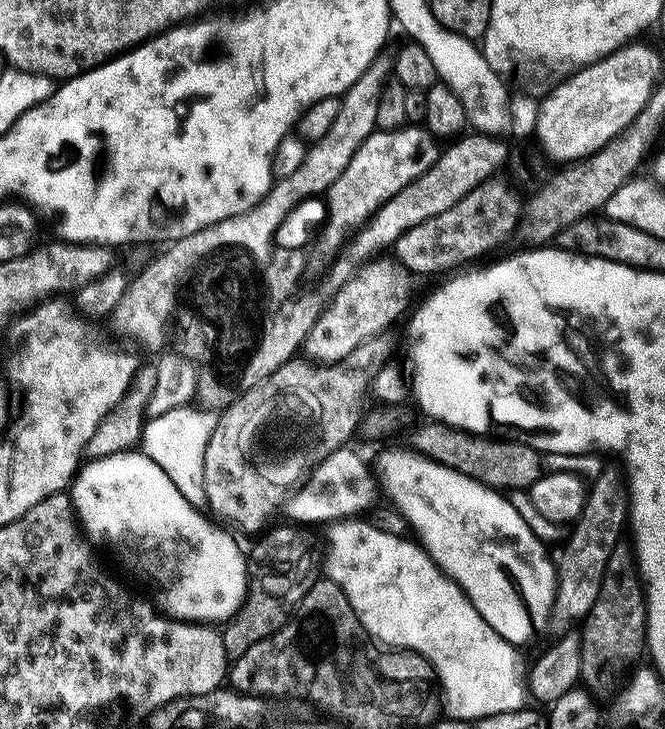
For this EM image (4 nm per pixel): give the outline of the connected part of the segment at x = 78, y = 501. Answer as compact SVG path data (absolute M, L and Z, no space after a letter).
M140 450L119 452L104 456L101 460L91 459L79 469L70 485L72 507L82 530L89 541L97 545L113 544L125 552L156 584L168 584L164 588L163 611L177 620L189 622L227 622L240 608L248 593L250 564L240 553L240 548L223 532L215 528L211 519L199 516L172 479Z

